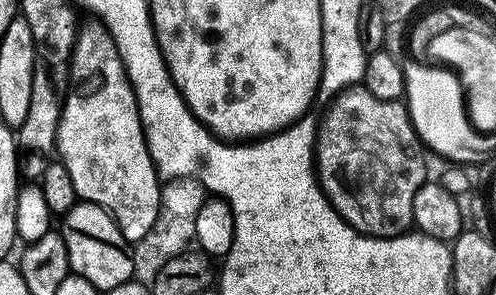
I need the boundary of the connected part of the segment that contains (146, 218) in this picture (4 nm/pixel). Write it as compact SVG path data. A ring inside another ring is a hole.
M93 21L79 28L76 37L76 47L72 51L72 62L70 64L70 88L72 92L65 94L62 99L60 108L60 124L56 130L56 146L55 150L60 151L58 155L59 162L66 165L66 173L70 173L70 178L74 180L74 189L77 196L85 203L93 203L102 209L106 209L112 214L112 220L118 225L118 229L122 233L122 237L126 237L126 241L130 245L135 245L138 241L142 241L142 237L146 237L146 233L150 233L150 229L154 229L154 225L158 221L158 213L160 212L160 188L162 180L156 174L156 166L152 163L152 158L148 152L148 142L144 140L144 130L140 124L140 110L136 104L136 98L132 92L132 86L128 80L128 75L124 71L124 63L120 59L118 49L114 45L112 35L107 27L99 21Z

